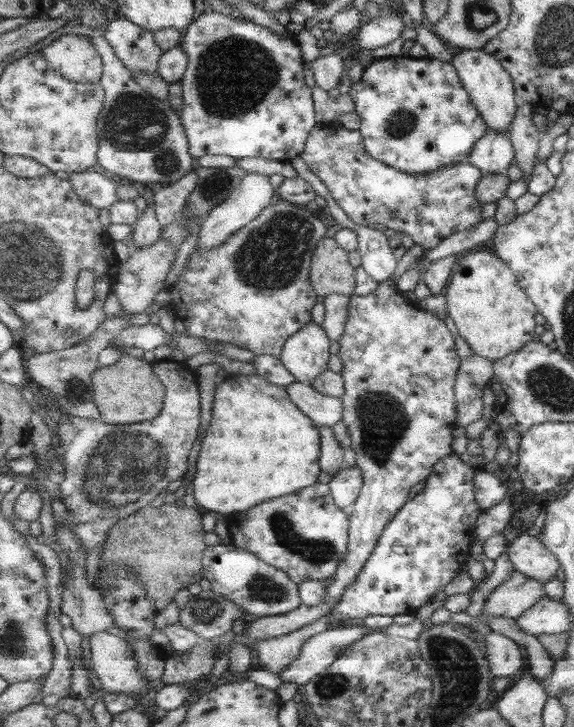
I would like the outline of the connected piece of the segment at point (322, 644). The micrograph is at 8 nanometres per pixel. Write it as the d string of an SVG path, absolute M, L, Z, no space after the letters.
M357 625L342 628L329 628L312 636L303 646L301 654L288 669L282 670L282 682L294 682L296 685L306 685L320 672L327 670L334 660L337 660L345 648L354 645L360 638L369 633L379 632L379 628Z

